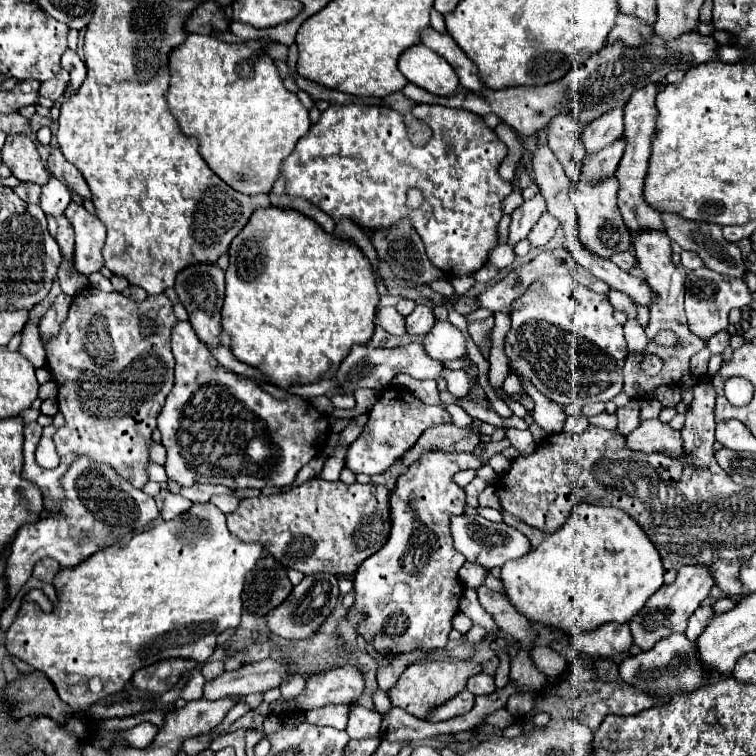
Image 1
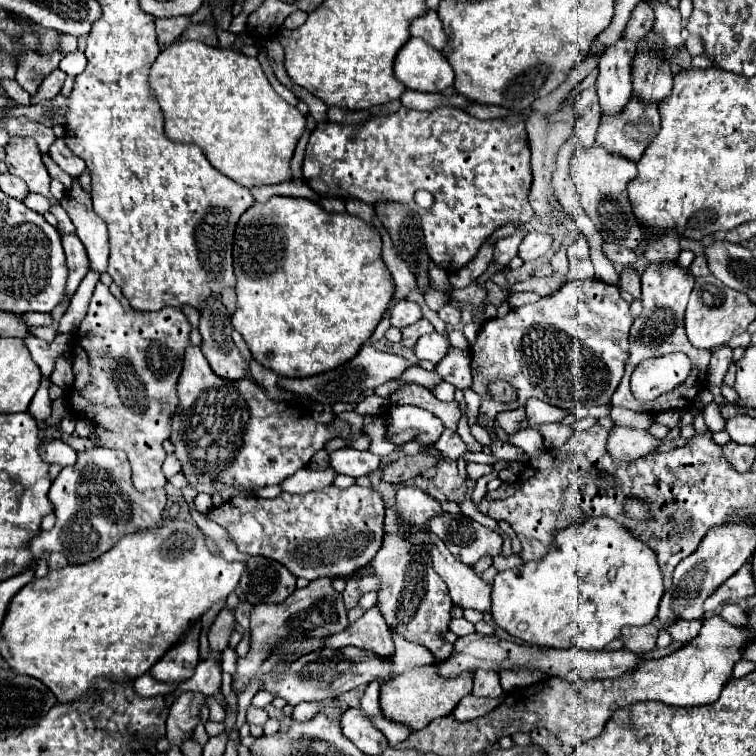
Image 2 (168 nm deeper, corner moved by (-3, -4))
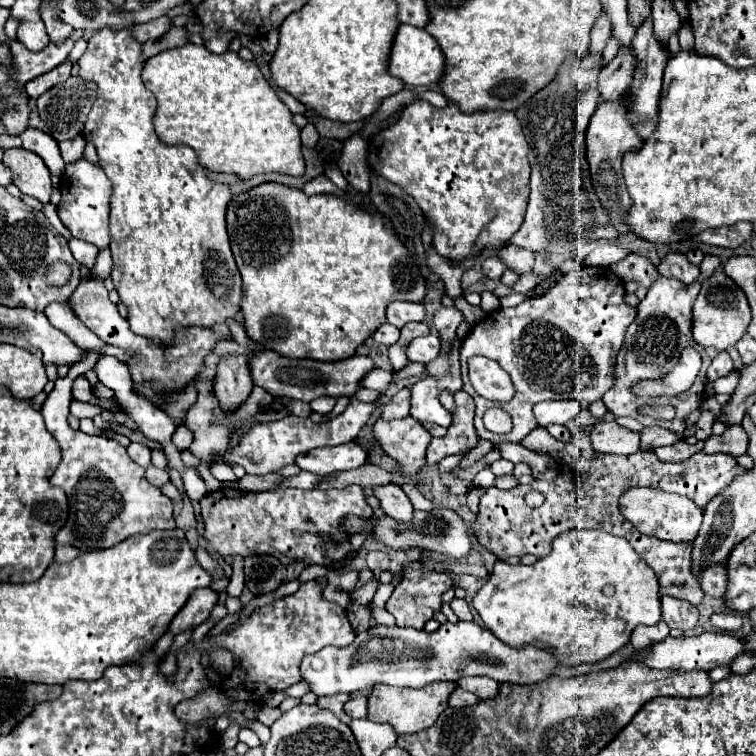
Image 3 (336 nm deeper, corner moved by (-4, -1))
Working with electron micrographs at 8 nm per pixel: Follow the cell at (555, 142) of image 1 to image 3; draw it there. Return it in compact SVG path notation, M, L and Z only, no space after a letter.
M633 47L619 51L619 55L601 69L597 87L601 103L615 103L621 99L633 79Z

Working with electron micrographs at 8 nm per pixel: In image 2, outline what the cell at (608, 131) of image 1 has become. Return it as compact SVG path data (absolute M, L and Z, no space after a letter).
M618 40L608 46L600 60L600 76L596 82L602 114L616 114L622 110L632 94L632 64L638 46L630 40Z

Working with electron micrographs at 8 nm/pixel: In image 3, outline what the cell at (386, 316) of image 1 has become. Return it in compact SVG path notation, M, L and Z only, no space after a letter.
M383 323L375 333L373 333L373 341L377 343L383 343L383 345L393 345L397 343L399 339L399 329L389 325L389 323Z

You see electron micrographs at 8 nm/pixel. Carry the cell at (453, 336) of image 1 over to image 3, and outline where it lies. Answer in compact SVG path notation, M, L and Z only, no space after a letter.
M429 333L425 337L419 337L419 339L413 339L407 347L407 357L409 361L423 361L423 363L429 363L433 361L437 355L439 355L439 349L441 349L441 341L437 335Z

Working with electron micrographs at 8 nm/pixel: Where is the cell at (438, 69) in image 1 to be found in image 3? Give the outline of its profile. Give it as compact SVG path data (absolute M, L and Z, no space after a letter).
M401 25L399 31L395 33L391 55L389 55L389 73L393 77L399 77L405 85L411 87L427 87L439 83L445 73L445 57L441 53L439 43L425 29Z

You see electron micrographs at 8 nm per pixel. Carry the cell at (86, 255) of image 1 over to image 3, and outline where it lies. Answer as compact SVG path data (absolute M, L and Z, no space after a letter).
M79 159L71 165L67 165L61 183L61 203L59 203L59 217L63 225L71 231L73 237L93 243L97 249L105 249L111 243L109 233L109 197L111 197L111 183L105 177L101 167L91 165L85 159Z

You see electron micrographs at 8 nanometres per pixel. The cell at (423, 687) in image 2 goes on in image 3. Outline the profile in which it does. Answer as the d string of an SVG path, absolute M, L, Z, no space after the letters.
M441 681L441 683L431 683L421 689L403 689L403 687L391 687L391 685L377 685L371 695L369 695L369 715L367 719L375 723L387 723L391 725L397 735L403 733L417 733L427 727L431 727L437 717L447 709L451 691L457 687L457 683L451 681Z

